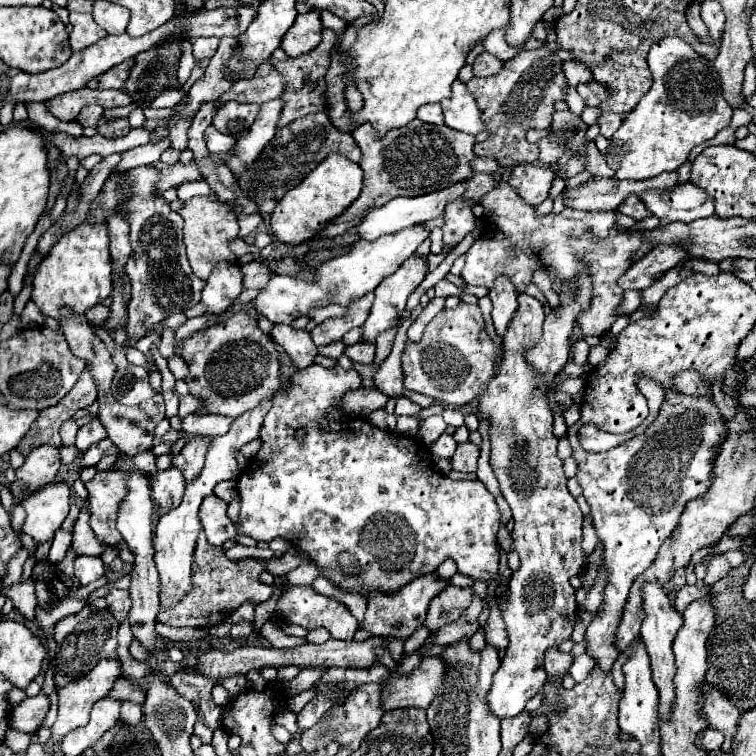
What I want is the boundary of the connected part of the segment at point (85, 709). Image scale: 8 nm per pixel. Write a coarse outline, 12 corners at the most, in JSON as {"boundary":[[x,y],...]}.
{"boundary":[[120,659],[98,661],[86,677],[58,689],[52,745],[88,723],[92,705],[122,677]]}

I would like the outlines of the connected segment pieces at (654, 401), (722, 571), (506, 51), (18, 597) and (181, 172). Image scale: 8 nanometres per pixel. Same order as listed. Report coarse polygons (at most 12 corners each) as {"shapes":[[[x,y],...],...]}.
{"shapes":[[[638,379],[638,391],[648,399],[650,415],[634,431],[638,435],[656,417],[662,407],[666,389],[654,379]],[[724,555],[706,557],[706,585],[714,585],[730,571]],[[506,29],[490,33],[482,45],[488,53],[506,63],[518,55],[510,49]],[[31,578],[4,591],[26,621],[36,619]],[[192,159],[188,165],[174,163],[160,171],[158,189],[162,195],[170,187],[202,181],[204,175]]]}

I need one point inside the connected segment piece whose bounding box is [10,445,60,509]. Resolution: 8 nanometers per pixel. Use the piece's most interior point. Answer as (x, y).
(40, 467)

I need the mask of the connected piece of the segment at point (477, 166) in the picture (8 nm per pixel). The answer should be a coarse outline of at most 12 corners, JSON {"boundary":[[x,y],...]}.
{"boundary":[[474,157],[474,173],[494,173],[492,157]]}

